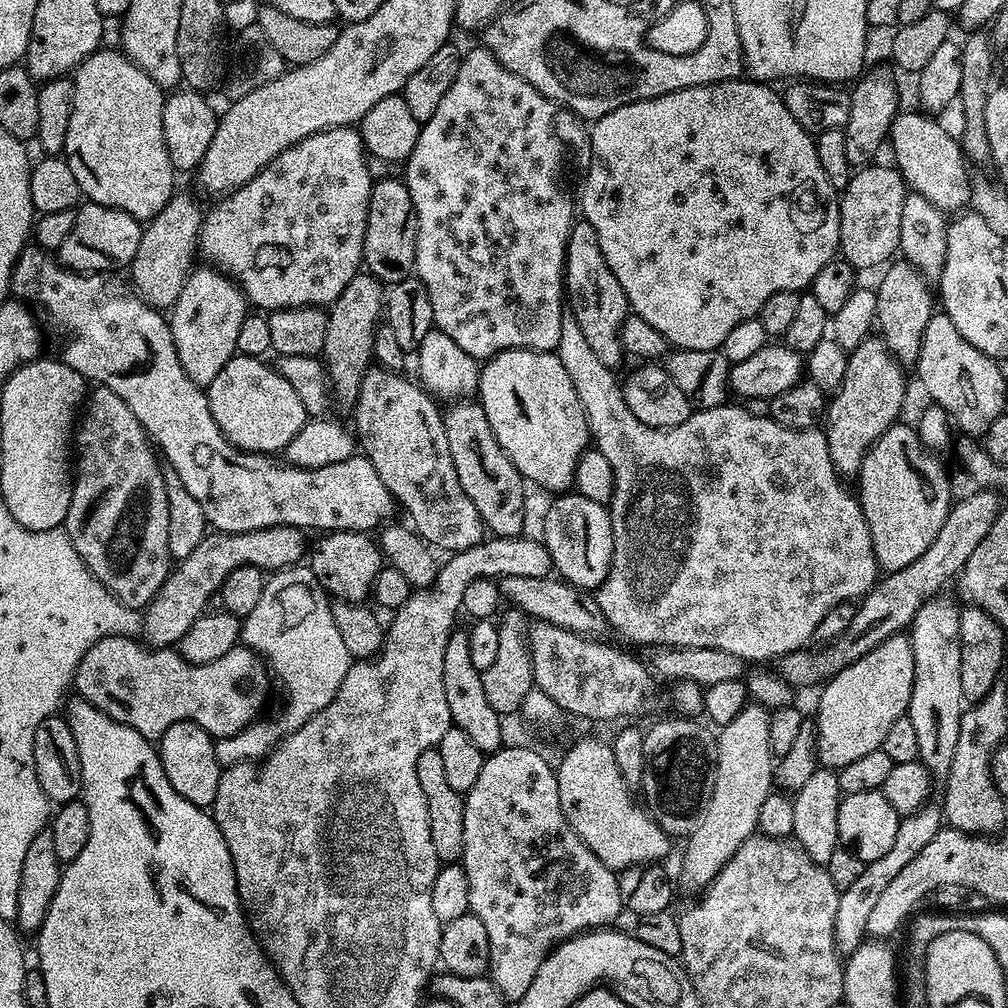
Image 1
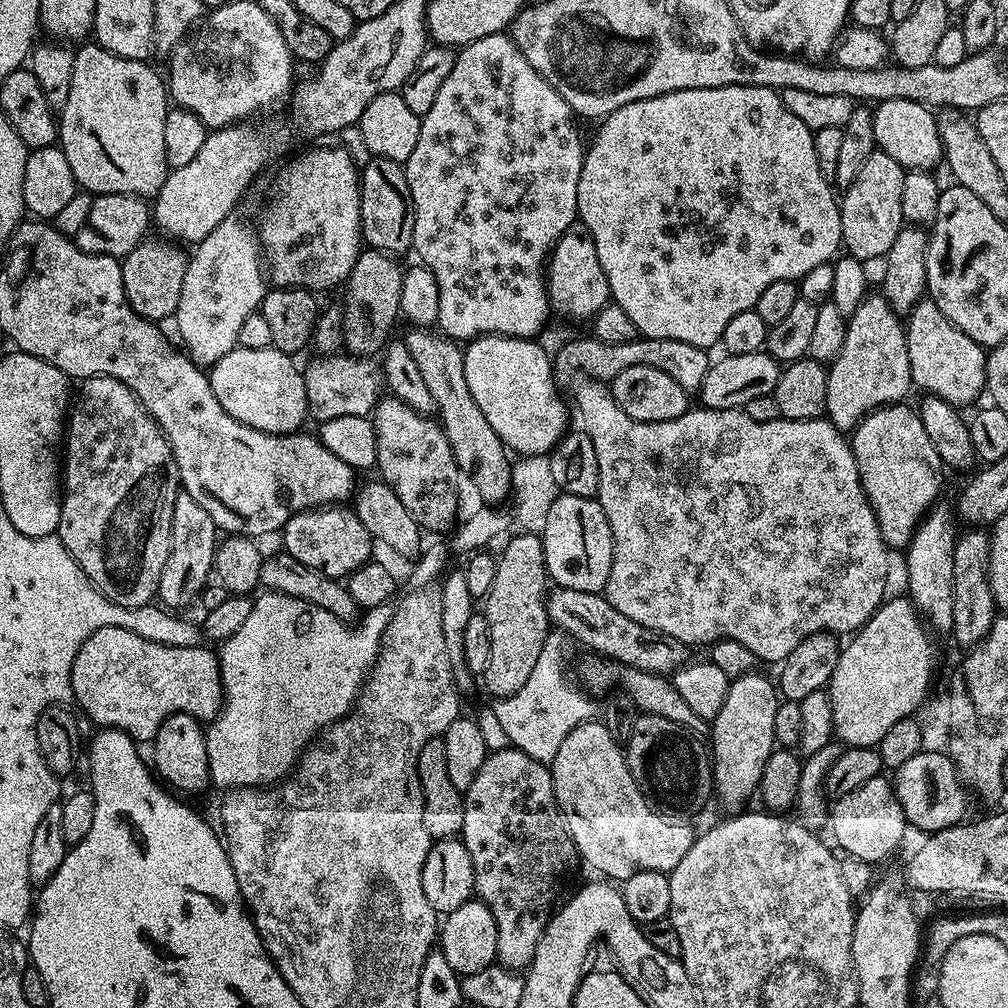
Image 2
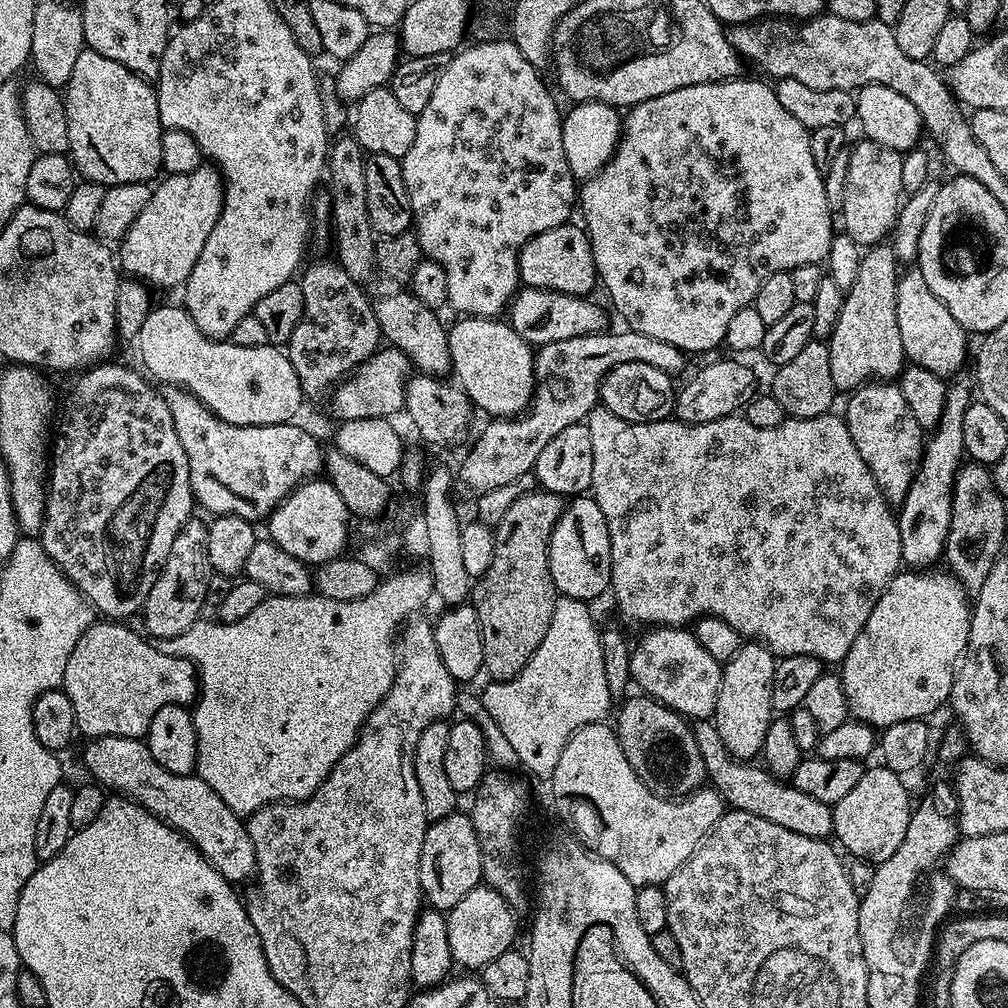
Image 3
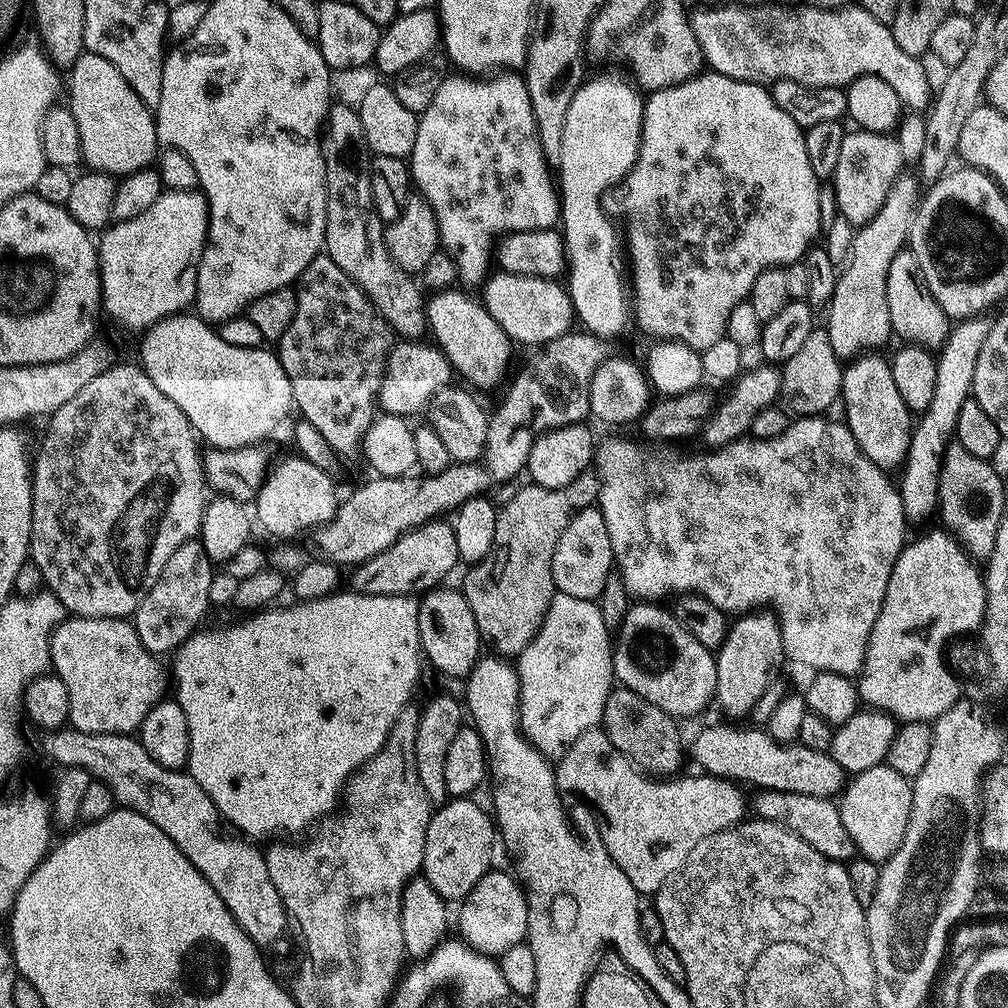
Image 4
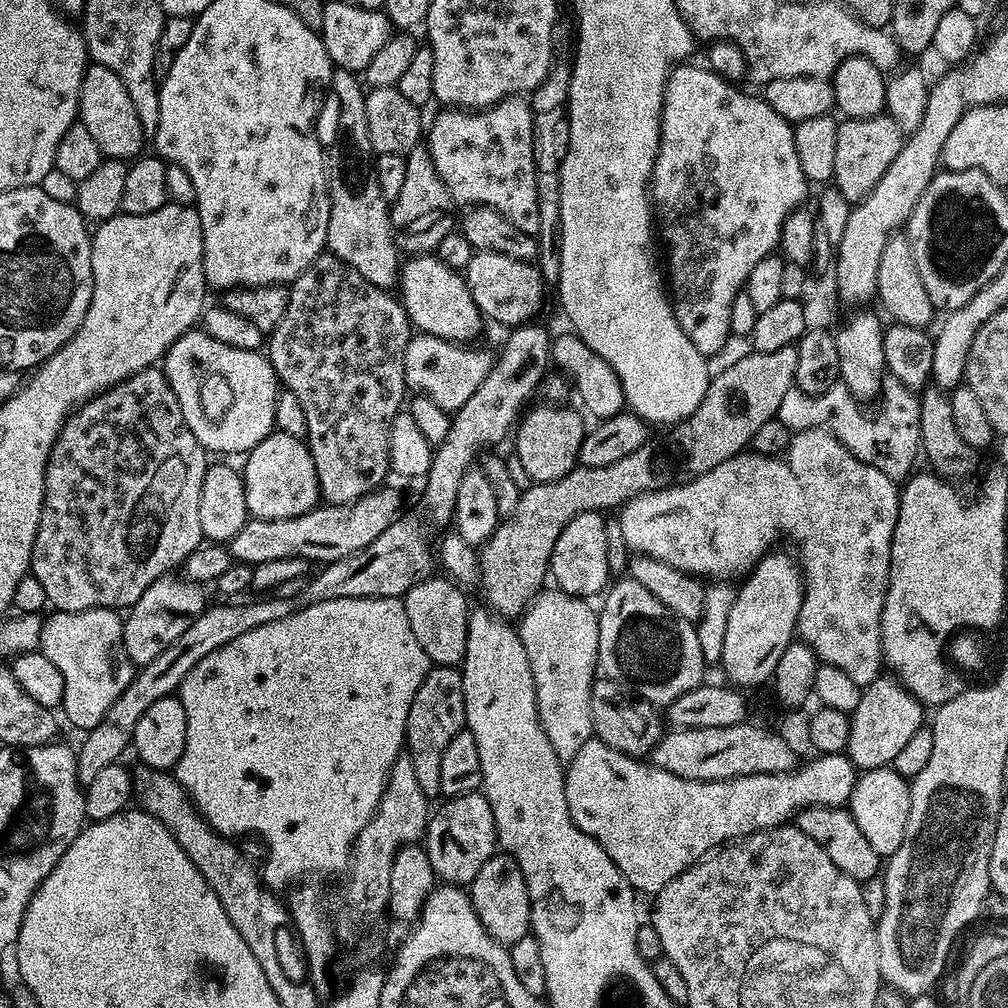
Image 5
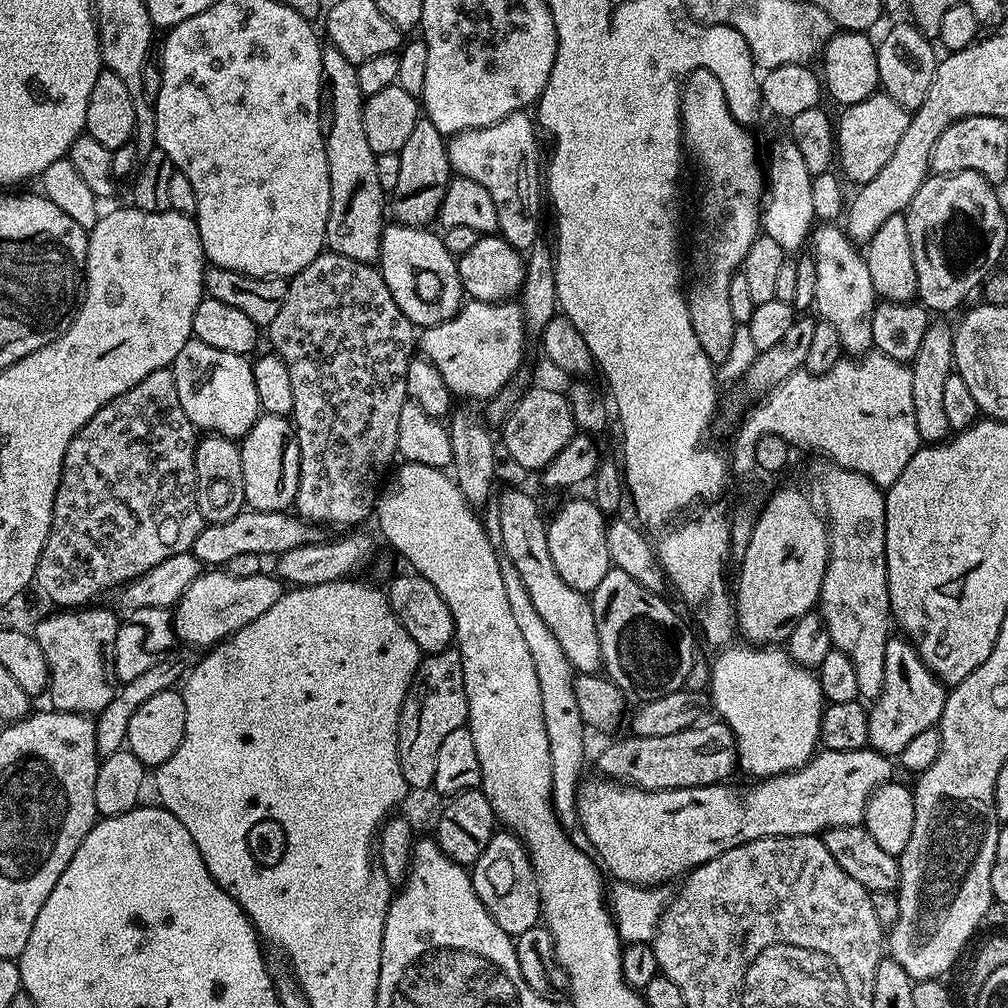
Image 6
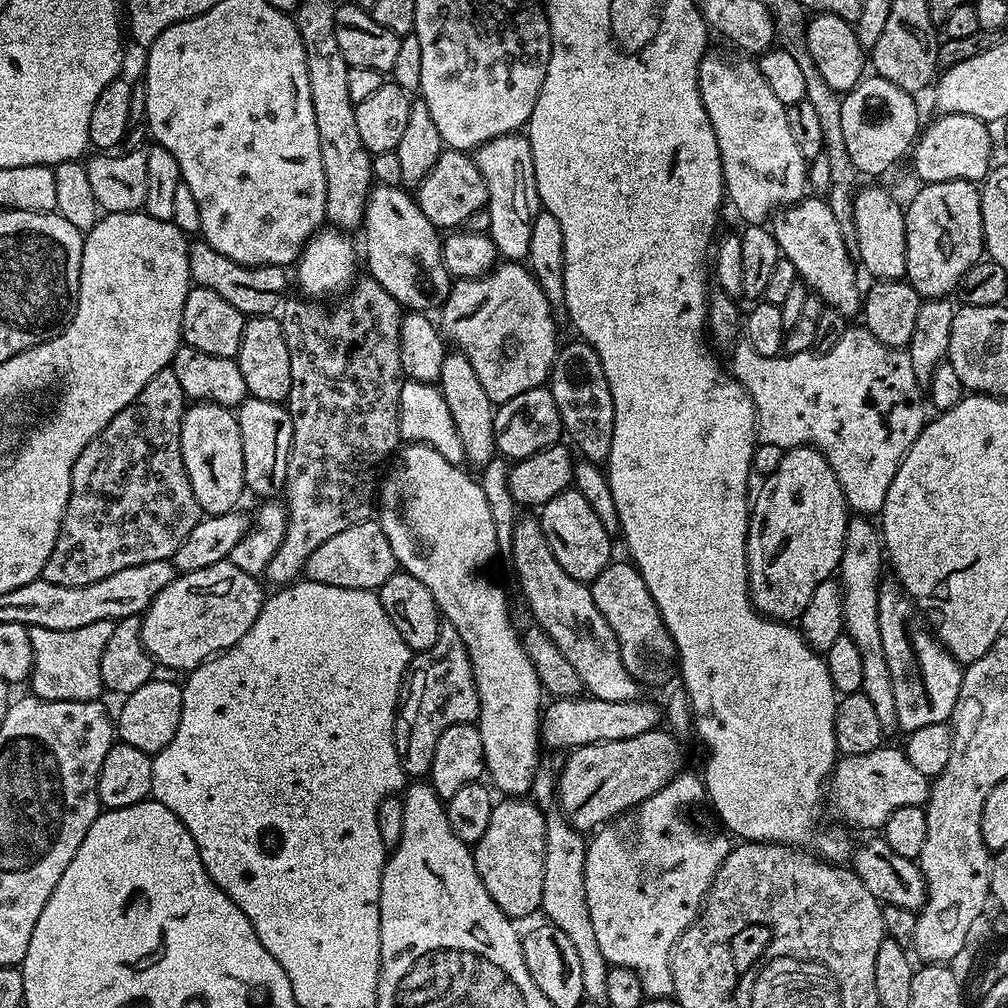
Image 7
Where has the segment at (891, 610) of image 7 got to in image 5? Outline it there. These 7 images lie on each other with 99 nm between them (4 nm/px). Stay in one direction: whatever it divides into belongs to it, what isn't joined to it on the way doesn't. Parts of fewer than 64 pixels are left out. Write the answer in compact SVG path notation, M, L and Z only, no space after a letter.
M881 674L877 680L870 682L870 686L862 689L858 706L850 713L850 742L846 749L848 759L860 770L889 767L892 760L898 758L898 753L906 747L907 740L919 728L925 727L924 712L925 705L921 704L918 698L914 698L914 694L907 692L895 675Z

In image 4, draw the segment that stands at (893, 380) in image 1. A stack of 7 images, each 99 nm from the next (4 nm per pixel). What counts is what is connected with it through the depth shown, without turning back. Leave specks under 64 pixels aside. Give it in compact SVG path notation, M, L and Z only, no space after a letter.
M915 175L912 176L897 176L894 186L890 186L890 194L886 194L886 200L882 202L882 208L874 214L874 218L870 218L870 222L859 225L853 231L848 259L839 269L834 294L826 305L830 346L834 346L834 354L842 358L855 358L869 350L880 350L888 336L893 335L890 310L886 310L886 274L890 274L894 254L908 244L912 218L920 203L922 184Z

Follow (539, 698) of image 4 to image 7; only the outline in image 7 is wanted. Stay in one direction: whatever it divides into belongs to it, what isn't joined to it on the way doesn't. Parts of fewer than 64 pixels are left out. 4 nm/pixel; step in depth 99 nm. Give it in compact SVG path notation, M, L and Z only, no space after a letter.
M555 795L539 797L540 812L546 822L546 854L544 855L544 873L542 874L542 902L540 912L545 916L547 923L558 926L570 942L574 942L574 950L578 950L578 959L582 961L582 986L585 997L589 1001L603 1005L606 1001L606 974L610 965L606 958L602 958L602 950L598 950L598 938L594 938L594 922L590 922L588 917L588 907L586 906L586 882L584 881L584 871L586 870L586 836L573 826L567 817L562 813L560 802Z

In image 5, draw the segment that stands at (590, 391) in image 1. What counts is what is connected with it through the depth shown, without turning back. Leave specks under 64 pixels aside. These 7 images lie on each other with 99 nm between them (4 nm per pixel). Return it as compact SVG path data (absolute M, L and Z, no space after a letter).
M808 428L805 432L795 433L791 438L793 440L789 442L788 449L781 456L767 456L764 452L745 450L739 452L734 458L722 462L722 466L714 466L714 470L710 470L698 478L685 480L683 484L674 484L670 488L659 488L657 492L647 492L628 500L618 512L623 537L633 553L658 558L658 562L666 562L678 570L689 572L694 577L705 578L704 576L709 576L712 580L732 580L735 576L737 578L747 576L761 558L773 551L775 544L772 543L779 536L785 536L786 539L801 544L798 563L804 573L804 597L802 598L802 610L798 614L798 622L796 623L799 639L812 647L817 661L830 666L838 666L840 670L845 671L850 679L858 682L858 686L863 689L870 686L870 682L878 679L882 674L882 665L884 664L880 623L882 622L882 606L886 602L886 594L888 593L890 546L894 538L894 522L898 522L900 488L897 481L886 478L886 474L882 474L882 470L854 458L854 454L850 454L850 450L846 450L846 446L842 446L842 442L838 442L835 434L826 428Z

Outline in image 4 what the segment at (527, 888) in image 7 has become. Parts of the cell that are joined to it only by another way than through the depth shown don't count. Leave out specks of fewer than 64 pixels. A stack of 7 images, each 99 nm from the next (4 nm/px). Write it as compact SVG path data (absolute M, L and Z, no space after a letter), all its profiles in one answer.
M488 871L485 876L470 890L467 900L459 905L460 908L460 933L461 939L471 945L476 952L481 952L483 956L499 958L510 946L525 943L528 935L528 897L517 877L511 871L496 872Z

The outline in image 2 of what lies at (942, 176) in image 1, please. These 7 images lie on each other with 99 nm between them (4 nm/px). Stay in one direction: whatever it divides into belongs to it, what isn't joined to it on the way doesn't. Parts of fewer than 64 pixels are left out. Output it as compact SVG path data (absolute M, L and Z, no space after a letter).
M894 98L879 101L871 111L874 138L879 151L890 154L890 158L894 158L894 162L898 162L905 170L932 170L936 163L941 163L944 147L936 125L937 113L927 104Z

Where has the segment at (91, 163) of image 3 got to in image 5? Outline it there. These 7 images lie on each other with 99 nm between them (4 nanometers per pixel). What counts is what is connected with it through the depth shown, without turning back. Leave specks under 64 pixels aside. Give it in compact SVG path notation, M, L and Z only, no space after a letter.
M92 62L84 71L80 87L78 120L86 126L86 130L90 130L90 138L98 142L101 157L109 160L131 161L145 151L146 137L142 122L139 121L138 113L134 110L133 103L130 102L126 86L123 85L123 80L118 78L118 74L106 65Z

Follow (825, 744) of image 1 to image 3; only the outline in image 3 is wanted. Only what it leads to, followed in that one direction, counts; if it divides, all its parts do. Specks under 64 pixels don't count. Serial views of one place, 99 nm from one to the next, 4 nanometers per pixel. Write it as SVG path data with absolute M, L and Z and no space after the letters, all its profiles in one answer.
M901 570L896 573L896 577L886 586L886 590L878 598L874 610L870 610L870 618L866 618L866 626L854 638L846 658L838 668L838 675L842 686L846 690L846 702L849 713L855 719L861 720L864 724L870 724L877 730L883 730L894 726L894 722L906 722L907 720L922 720L931 717L931 712L936 712L940 707L949 703L952 694L952 676L956 673L956 665L963 653L968 641L968 631L970 630L970 600L964 591L964 587L956 581L951 571L936 572L937 570Z

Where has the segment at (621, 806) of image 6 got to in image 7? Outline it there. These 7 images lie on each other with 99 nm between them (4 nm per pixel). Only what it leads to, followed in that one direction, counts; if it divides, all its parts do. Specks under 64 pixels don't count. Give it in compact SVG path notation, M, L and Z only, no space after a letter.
M881 746L870 754L840 756L830 777L830 804L845 825L883 829L894 810L902 806L923 806L928 802L929 777L913 766L899 747Z

